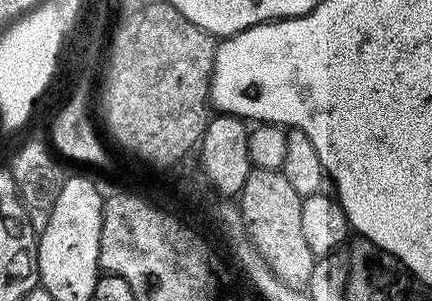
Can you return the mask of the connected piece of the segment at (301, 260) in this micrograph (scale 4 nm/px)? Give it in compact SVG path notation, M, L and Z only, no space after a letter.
M252 167L245 178L245 186L237 194L237 201L238 204L245 204L245 218L251 222L249 238L268 262L269 270L279 278L297 278L307 284L317 257L309 250L305 234L301 231L302 199L289 186L285 174L280 170Z

